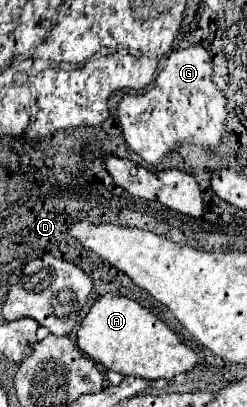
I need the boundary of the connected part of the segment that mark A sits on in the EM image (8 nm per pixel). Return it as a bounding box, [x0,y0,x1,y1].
[78,294,196,380]

